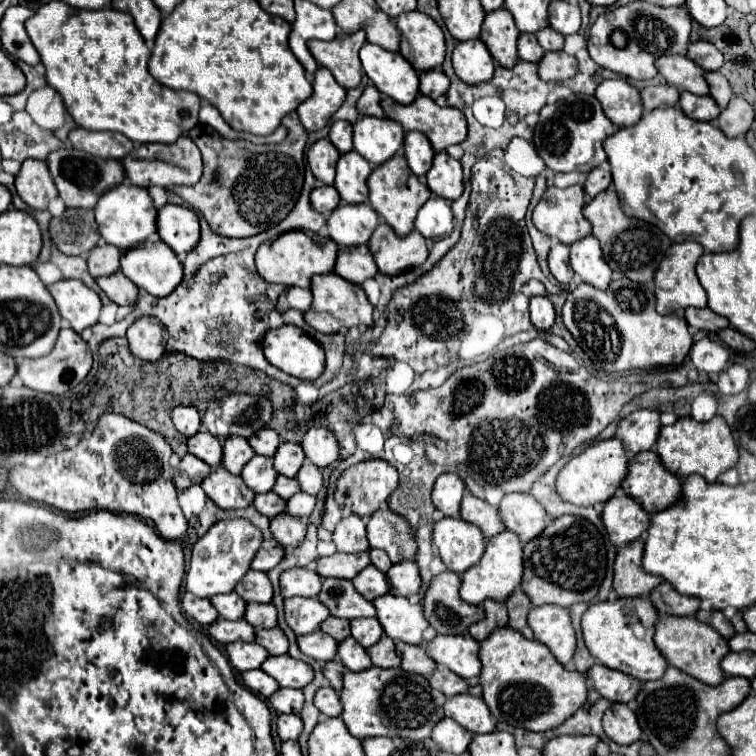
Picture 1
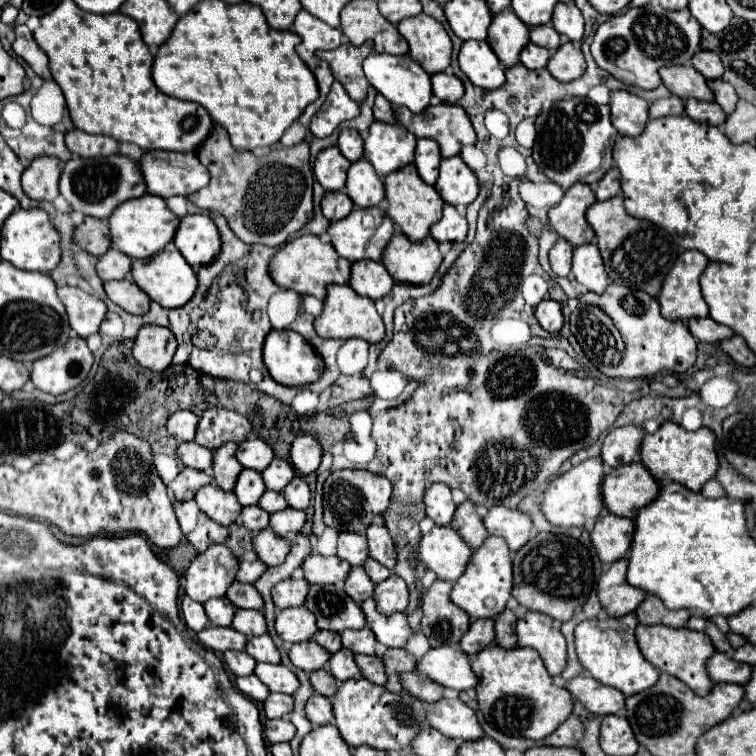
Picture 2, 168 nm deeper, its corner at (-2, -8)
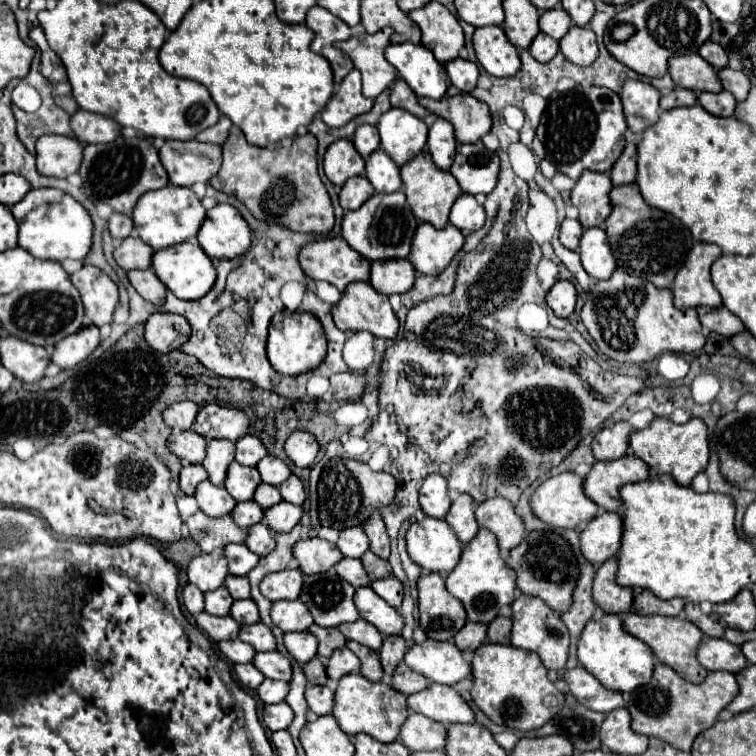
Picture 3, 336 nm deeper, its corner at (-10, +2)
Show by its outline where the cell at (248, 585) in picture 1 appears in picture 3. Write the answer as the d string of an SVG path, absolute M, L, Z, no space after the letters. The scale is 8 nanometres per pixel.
M228 574L224 580L224 586L228 588L232 598L250 598L250 584L248 584L246 576Z

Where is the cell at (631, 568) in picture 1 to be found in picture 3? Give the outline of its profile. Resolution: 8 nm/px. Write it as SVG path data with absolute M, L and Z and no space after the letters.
M616 558L598 566L592 582L592 600L606 614L624 614L632 606L632 590L620 588L616 582Z

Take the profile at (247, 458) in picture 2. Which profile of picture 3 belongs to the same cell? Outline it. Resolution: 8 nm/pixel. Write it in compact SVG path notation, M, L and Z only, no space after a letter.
M242 436L238 442L236 442L236 462L238 464L244 464L244 466L256 466L264 456L266 456L266 448L264 444L260 442L260 438L256 436Z

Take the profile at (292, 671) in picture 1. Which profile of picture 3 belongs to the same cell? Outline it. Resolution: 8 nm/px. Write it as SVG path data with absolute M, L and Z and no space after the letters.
M256 652L252 664L256 668L260 668L260 672L264 672L264 676L278 674L278 676L266 676L266 678L284 680L284 682L290 682L290 678L292 678L290 660L286 656L282 656L280 652Z

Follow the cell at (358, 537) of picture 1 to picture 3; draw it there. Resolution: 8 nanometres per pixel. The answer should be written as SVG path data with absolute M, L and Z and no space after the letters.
M360 526L344 528L340 532L336 546L346 558L360 558L368 550L368 538Z

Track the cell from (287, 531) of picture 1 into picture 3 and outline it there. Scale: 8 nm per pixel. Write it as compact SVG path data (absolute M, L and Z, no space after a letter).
M264 522L248 528L248 536L246 536L246 542L244 542L254 554L258 556L266 556L268 552L272 552L272 548L276 546L276 540L274 540L274 534L266 528Z

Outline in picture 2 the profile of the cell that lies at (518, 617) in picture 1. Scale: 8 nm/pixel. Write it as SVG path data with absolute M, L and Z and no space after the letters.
M508 608L496 616L496 644L504 648L516 646L516 622L518 622L516 614Z

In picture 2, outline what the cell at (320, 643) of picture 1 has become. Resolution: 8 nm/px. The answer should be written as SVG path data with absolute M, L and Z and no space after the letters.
M312 640L292 644L288 656L290 656L292 664L296 668L302 668L304 672L314 672L314 670L322 668L330 660L328 652L320 644L312 642Z

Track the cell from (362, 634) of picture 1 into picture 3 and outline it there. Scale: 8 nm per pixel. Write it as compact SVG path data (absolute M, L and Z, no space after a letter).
M364 620L340 624L338 628L340 628L340 632L344 634L346 640L356 640L356 642L372 648L372 650L378 650L380 644L382 644L382 634L372 624L366 624Z

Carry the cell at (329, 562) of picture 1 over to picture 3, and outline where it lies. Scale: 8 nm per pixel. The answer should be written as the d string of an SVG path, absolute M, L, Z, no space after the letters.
M306 538L298 540L292 546L292 556L298 560L300 570L304 574L320 574L330 570L338 560L342 560L342 554L338 548L322 538Z

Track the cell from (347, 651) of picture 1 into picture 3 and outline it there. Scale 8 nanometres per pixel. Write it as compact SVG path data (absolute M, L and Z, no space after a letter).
M346 646L338 648L336 652L332 652L328 666L326 666L326 676L330 680L340 680L346 674L356 674L360 670L360 660L356 658L356 654L352 654Z

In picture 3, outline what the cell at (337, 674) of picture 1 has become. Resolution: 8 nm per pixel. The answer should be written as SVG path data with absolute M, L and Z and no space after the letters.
M312 658L310 662L306 662L302 670L304 670L304 676L310 684L326 684L326 680L328 680L326 678L326 668L318 658Z

